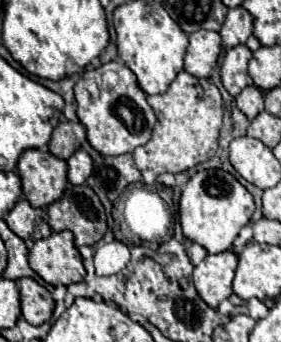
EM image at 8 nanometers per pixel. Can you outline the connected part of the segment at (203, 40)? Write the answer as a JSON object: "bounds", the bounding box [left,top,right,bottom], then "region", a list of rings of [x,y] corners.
{"bounds":[185,29,221,77],"region":[[[199,29],[189,35],[185,71],[195,77],[209,77],[221,53],[221,37],[215,31]]]}

